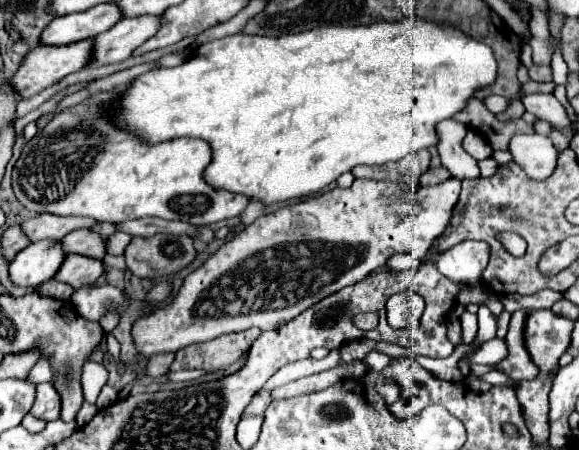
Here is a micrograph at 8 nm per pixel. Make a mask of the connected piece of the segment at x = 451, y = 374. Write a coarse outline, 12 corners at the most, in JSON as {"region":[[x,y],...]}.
{"region":[[461,344],[450,357],[432,359],[415,357],[415,361],[445,381],[463,379],[457,367],[459,359],[471,349]]}

